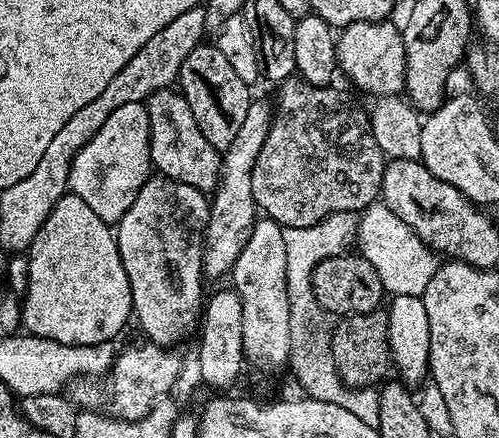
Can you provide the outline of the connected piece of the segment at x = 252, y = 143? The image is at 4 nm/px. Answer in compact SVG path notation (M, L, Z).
M253 100L250 108L246 108L246 120L242 120L238 132L231 142L230 148L222 151L220 178L218 185L210 194L208 208L208 225L204 232L204 266L203 277L220 278L229 273L232 265L238 260L244 242L251 232L253 224L258 220L258 207L252 191L252 173L254 160L258 160L258 152L262 152L262 144L272 127L274 110L260 100Z

